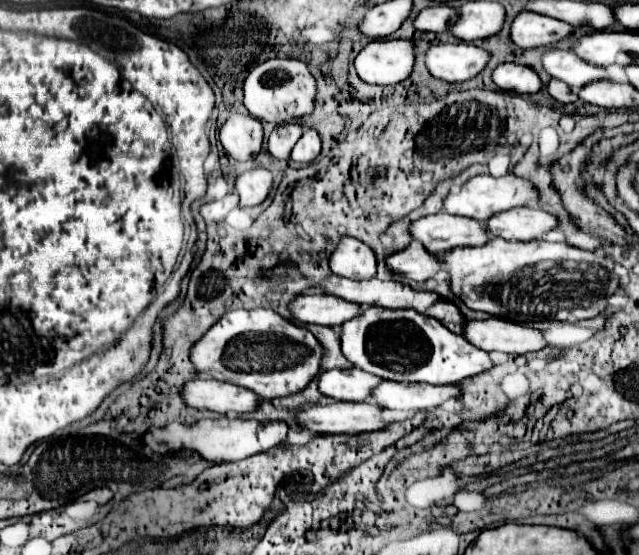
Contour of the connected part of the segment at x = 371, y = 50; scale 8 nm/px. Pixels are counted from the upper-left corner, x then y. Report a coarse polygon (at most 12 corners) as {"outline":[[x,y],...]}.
{"outline":[[414,39],[370,41],[354,61],[366,83],[412,73]]}

